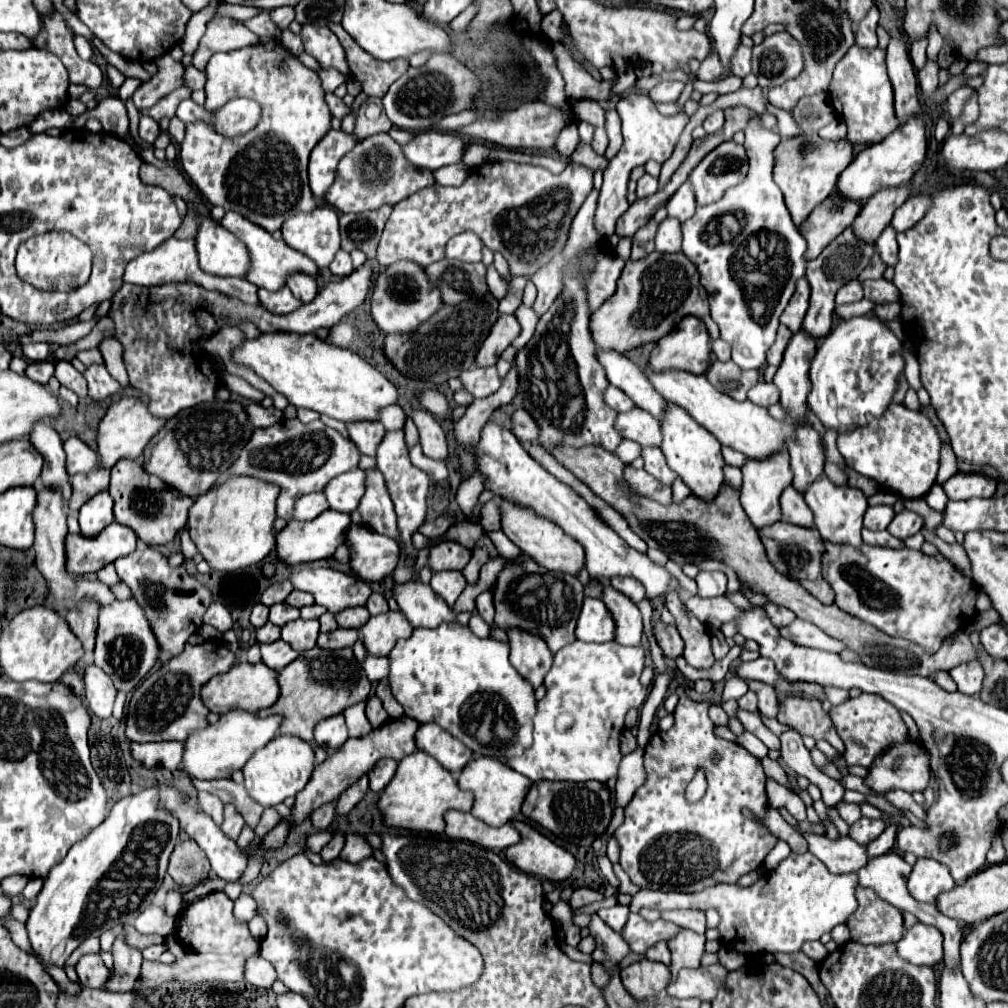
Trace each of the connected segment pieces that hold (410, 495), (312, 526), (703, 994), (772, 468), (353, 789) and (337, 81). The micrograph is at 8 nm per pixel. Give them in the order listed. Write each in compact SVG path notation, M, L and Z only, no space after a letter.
M394 431L394 433L386 433L382 445L378 447L378 457L376 457L378 469L384 475L386 481L386 489L390 493L390 499L394 503L396 515L398 515L398 527L402 533L402 541L410 551L410 559L404 563L406 567L414 565L416 561L416 551L412 547L410 535L414 531L418 531L418 527L426 521L426 495L428 495L428 477L426 473L418 471L416 467L412 467L410 457L408 457L408 449L406 449L406 441L404 441L404 433L402 431Z
M328 509L326 513L322 513L312 521L288 521L288 525L276 535L276 555L286 565L328 559L334 555L336 547L344 541L348 527L350 527L350 515L332 509Z
M714 963L698 969L682 969L676 979L666 987L668 995L678 999L696 997L700 1001L712 1001L716 997L718 987L726 979L728 971L724 965Z
M780 451L776 455L772 455L770 459L764 461L754 461L748 459L748 463L742 467L742 475L744 475L744 483L742 483L742 491L740 491L740 503L748 515L748 519L752 521L752 525L756 529L764 529L768 525L774 525L776 521L782 519L782 511L780 511L780 495L782 491L792 483L792 473L790 473L790 463L788 463L788 451Z
M362 775L354 785L350 785L336 801L336 815L346 815L368 791L368 777Z
M320 69L318 77L320 77L322 89L324 89L326 93L334 93L336 88L342 83L345 83L349 78L349 76L343 75L339 71L336 71L336 69Z

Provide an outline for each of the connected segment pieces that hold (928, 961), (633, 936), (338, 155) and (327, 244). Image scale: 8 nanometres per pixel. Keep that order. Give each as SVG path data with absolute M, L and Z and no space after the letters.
M916 923L908 933L896 943L898 953L914 965L936 965L942 961L942 933L930 925Z
M630 913L630 919L622 931L622 937L626 939L626 943L630 945L632 953L646 953L646 949L662 939L672 939L682 931L682 927L668 923L668 921L654 921L648 923L644 921L638 913Z
M330 129L312 149L308 175L310 175L310 189L318 199L322 199L322 195L334 183L336 165L352 149L352 145L356 145L354 135Z
M326 205L314 209L314 213L298 213L284 221L282 239L324 269L340 249L338 213Z

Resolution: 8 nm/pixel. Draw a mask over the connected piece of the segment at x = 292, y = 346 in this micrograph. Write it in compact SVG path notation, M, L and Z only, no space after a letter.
M262 333L234 351L234 361L248 365L264 377L292 405L324 413L344 423L378 421L380 411L398 401L396 387L354 351L336 347L316 335L294 337L292 333Z

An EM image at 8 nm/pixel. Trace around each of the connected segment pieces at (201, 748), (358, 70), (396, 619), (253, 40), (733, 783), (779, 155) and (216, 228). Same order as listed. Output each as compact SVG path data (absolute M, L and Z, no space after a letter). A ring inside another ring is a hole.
M248 711L224 713L220 715L218 723L190 733L190 737L184 743L180 767L196 779L230 779L236 769L244 767L244 763L254 755L254 751L262 749L268 741L272 741L278 735L280 721L282 719L278 715L260 719Z
M330 23L332 33L340 39L346 59L350 65L350 73L356 81L362 83L362 89L366 95L372 97L384 97L390 85L406 73L410 67L406 59L394 59L394 63L382 63L374 59L370 53L366 53L346 31L340 23Z
M388 611L370 617L370 621L364 627L360 627L360 635L366 653L382 657L394 649L398 639L406 639L412 635L412 625L406 621L402 611Z
M214 17L208 23L206 33L194 53L194 67L204 69L208 59L218 51L250 47L258 45L258 41L260 37L256 33L250 33L250 29L242 21L236 21L232 17Z
M680 693L680 703L674 711L676 723L672 725L672 729L668 729L668 733L656 731L650 737L644 755L648 779L624 809L626 819L614 833L620 843L620 865L630 881L642 889L678 891L696 883L702 883L704 887L716 883L736 883L742 875L758 869L778 841L760 821L754 823L740 813L742 807L748 807L754 815L758 815L758 819L764 819L768 811L768 797L764 789L766 775L760 759L750 755L738 743L718 739L714 735L714 723L708 717L708 707L708 703L694 703L686 693ZM716 755L720 757L720 761L712 763ZM698 769L704 771L708 789L702 801L688 803L684 791Z
M796 135L778 143L774 149L774 159L774 181L784 193L784 201L794 225L800 225L810 215L810 211L834 191L838 175L852 161L852 143L848 139L826 141L818 135Z
M202 219L196 237L202 271L218 277L244 277L250 267L250 253L242 241L212 219Z

